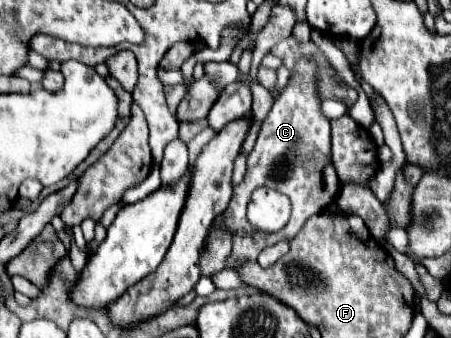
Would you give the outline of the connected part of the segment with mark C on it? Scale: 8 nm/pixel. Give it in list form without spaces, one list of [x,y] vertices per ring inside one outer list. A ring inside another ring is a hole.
[[[309,58],[297,60],[287,88],[281,92],[271,112],[263,120],[255,148],[247,156],[245,180],[233,190],[235,192],[229,208],[215,220],[225,220],[227,228],[233,232],[233,252],[227,258],[227,268],[235,268],[245,260],[255,262],[263,248],[273,246],[279,240],[293,238],[311,216],[335,204],[341,182],[337,180],[335,168],[331,164],[331,126],[321,112],[321,98],[317,92],[317,66]],[[259,186],[285,186],[285,196],[291,200],[291,220],[279,232],[257,230],[247,220],[247,204],[253,190]]]

